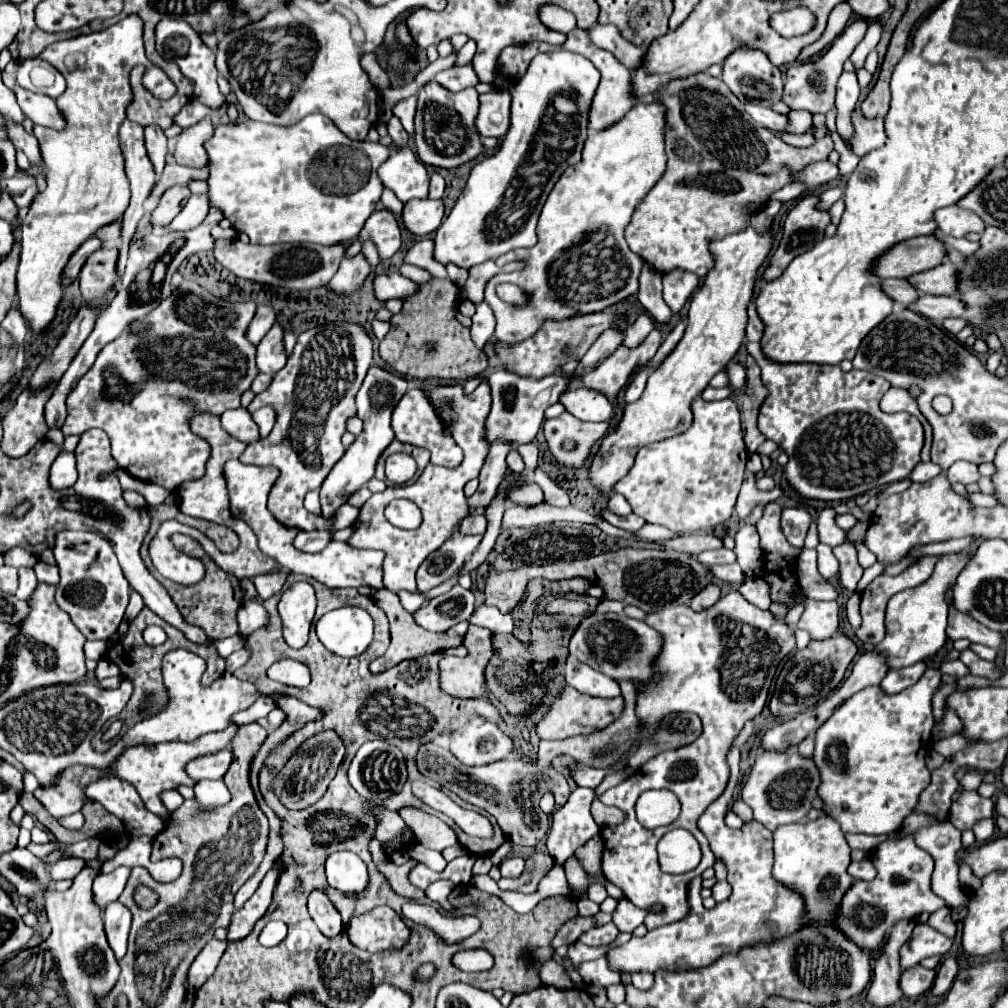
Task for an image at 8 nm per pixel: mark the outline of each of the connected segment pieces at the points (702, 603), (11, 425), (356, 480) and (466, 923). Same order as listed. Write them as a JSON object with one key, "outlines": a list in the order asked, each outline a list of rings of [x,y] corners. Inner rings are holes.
{"outlines":[[[[707,584],[701,592],[697,592],[691,600],[691,608],[693,610],[705,610],[709,606],[713,606],[713,602],[717,602],[717,598],[721,596],[721,590],[717,584]]],[[[55,384],[45,386],[43,390],[25,388],[15,406],[3,418],[3,450],[9,456],[27,454],[33,444],[47,434],[47,424],[43,418],[43,406],[51,398]]],[[[373,364],[363,380],[363,386],[357,394],[357,416],[363,420],[365,428],[355,438],[355,442],[347,448],[343,458],[333,466],[329,476],[325,478],[321,486],[321,508],[323,516],[331,516],[355,490],[359,490],[363,484],[367,484],[375,474],[375,462],[381,456],[381,452],[393,442],[393,430],[391,430],[391,412],[395,404],[401,400],[401,396],[407,392],[409,382],[397,374],[387,372],[385,368]]],[[[443,914],[437,920],[435,918],[423,920],[423,926],[431,928],[437,934],[437,938],[441,938],[441,942],[455,944],[455,942],[461,942],[461,940],[469,938],[471,934],[475,934],[479,930],[479,920],[475,916]]]]}

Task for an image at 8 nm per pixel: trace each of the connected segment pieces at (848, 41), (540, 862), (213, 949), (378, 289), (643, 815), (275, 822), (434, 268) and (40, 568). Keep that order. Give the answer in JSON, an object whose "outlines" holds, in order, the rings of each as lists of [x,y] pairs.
{"outlines":[[[[859,18],[853,20],[831,44],[831,48],[817,60],[813,62],[799,62],[787,68],[785,72],[785,86],[783,86],[783,96],[781,100],[791,108],[791,110],[807,110],[811,114],[827,114],[829,110],[835,110],[835,92],[837,92],[837,80],[843,72],[843,62],[853,54],[855,46],[863,40],[867,32],[869,22]]],[[[535,852],[533,856],[527,858],[525,870],[519,878],[503,878],[499,882],[501,890],[515,890],[515,892],[537,892],[537,884],[541,878],[545,878],[551,868],[555,866],[555,860],[549,854],[539,854]]],[[[213,938],[207,942],[207,946],[199,952],[193,966],[189,968],[189,990],[187,992],[193,992],[193,990],[201,988],[201,984],[207,982],[207,978],[215,972],[225,948],[227,948],[225,940],[219,942]]],[[[399,272],[377,276],[373,286],[375,286],[375,298],[381,304],[385,304],[387,300],[393,298],[404,299],[411,296],[411,292],[415,290],[415,284],[409,282],[407,278],[403,278]]],[[[649,790],[637,800],[637,818],[645,828],[661,828],[677,820],[679,800],[665,790]]],[[[261,800],[259,802],[261,810],[265,812],[265,816],[269,818],[269,844],[267,844],[267,850],[265,850],[265,862],[269,866],[275,864],[275,860],[279,858],[281,854],[281,838],[279,838],[279,818],[269,810],[269,806]]],[[[429,238],[415,242],[415,246],[407,252],[405,262],[413,264],[413,266],[419,266],[419,268],[425,268],[431,276],[448,278],[445,266],[441,262],[437,262],[435,256],[433,256],[433,246],[435,246],[435,242],[429,240]]],[[[39,560],[34,565],[33,569],[39,582],[58,585],[60,575],[59,568],[57,566],[52,566]]]]}

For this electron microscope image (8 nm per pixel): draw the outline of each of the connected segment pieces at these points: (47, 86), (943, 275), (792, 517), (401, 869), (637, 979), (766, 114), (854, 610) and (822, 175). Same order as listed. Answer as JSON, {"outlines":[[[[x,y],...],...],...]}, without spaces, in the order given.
{"outlines":[[[[31,58],[17,64],[17,82],[21,88],[49,98],[57,98],[65,90],[65,78],[45,60]]],[[[951,262],[939,264],[931,270],[919,272],[909,276],[909,284],[919,290],[921,294],[933,294],[933,296],[957,296],[957,280],[955,280],[957,268]]],[[[785,508],[781,514],[781,530],[785,538],[797,548],[803,548],[803,540],[809,530],[809,524],[811,524],[809,512],[801,508]]],[[[377,840],[371,842],[369,852],[371,852],[371,858],[373,858],[377,870],[389,880],[389,886],[391,886],[393,892],[397,892],[397,894],[403,896],[403,898],[411,898],[411,900],[419,900],[419,898],[425,896],[423,890],[411,886],[409,880],[407,880],[407,874],[409,874],[409,870],[411,870],[411,864],[415,864],[415,860],[409,860],[409,862],[403,864],[403,866],[395,866],[395,864],[385,856],[385,852],[381,850],[381,846],[379,846]]],[[[633,972],[631,974],[631,984],[637,990],[649,990],[653,986],[653,974],[649,974],[649,972]]],[[[745,104],[747,114],[753,116],[753,120],[757,124],[761,124],[763,128],[769,128],[771,132],[783,132],[785,124],[787,124],[787,116],[777,114],[765,106],[755,106],[755,104]]],[[[855,592],[855,594],[847,600],[847,618],[849,618],[849,624],[853,626],[853,630],[857,630],[857,628],[861,626],[859,602],[861,602],[861,594],[859,594],[859,592]]],[[[829,160],[825,162],[814,162],[809,164],[807,170],[803,170],[803,174],[797,176],[797,182],[803,182],[807,184],[809,188],[815,188],[819,184],[827,184],[831,182],[833,178],[839,176],[839,170],[835,164],[831,164]]]]}

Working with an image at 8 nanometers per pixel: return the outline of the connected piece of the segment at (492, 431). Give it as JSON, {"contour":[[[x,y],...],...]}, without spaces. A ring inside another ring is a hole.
{"contour":[[[499,370],[493,372],[487,378],[489,386],[491,386],[491,394],[493,394],[493,406],[489,412],[489,418],[485,422],[485,440],[489,444],[493,442],[513,442],[513,444],[529,444],[535,440],[541,424],[543,424],[543,412],[545,408],[549,408],[551,404],[555,404],[561,396],[561,392],[567,390],[569,380],[565,376],[545,376],[541,380],[535,378],[525,378],[507,370]]]}

